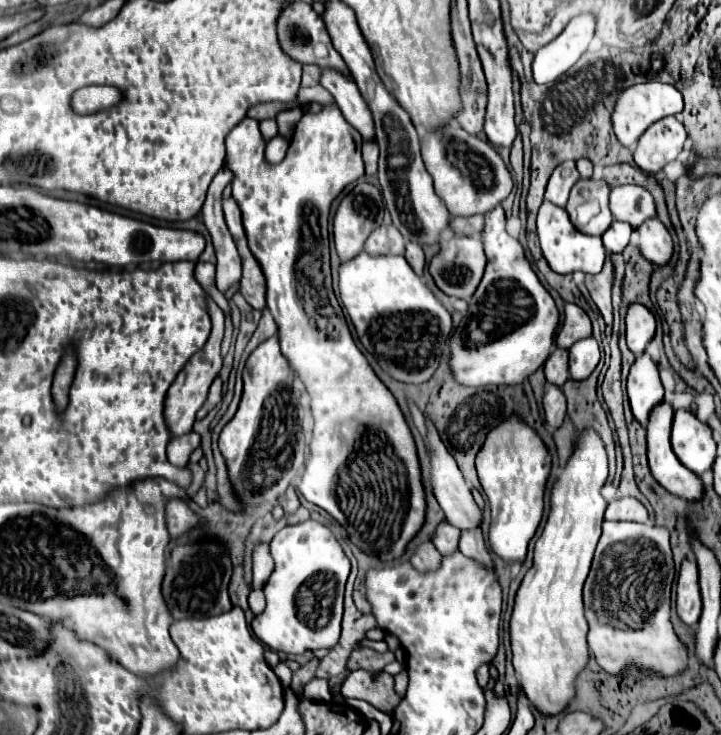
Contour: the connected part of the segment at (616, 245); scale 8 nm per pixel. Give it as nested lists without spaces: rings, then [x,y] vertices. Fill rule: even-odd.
[[[613,221],[601,239],[603,239],[605,249],[609,249],[613,253],[621,253],[629,243],[629,235],[631,235],[631,225],[627,225],[623,221]]]

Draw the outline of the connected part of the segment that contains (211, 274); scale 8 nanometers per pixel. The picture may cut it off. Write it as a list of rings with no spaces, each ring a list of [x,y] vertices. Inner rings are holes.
[[[199,261],[195,266],[195,279],[199,281],[199,285],[212,297],[213,301],[223,311],[225,317],[231,318],[231,310],[227,299],[216,287],[216,267],[215,264]]]

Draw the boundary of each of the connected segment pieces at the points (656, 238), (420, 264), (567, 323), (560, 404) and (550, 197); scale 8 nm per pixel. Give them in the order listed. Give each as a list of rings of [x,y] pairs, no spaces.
[[[659,219],[645,221],[639,229],[639,251],[657,267],[663,267],[673,257],[673,239]]]
[[[409,243],[407,249],[405,249],[405,259],[407,259],[407,263],[413,267],[413,271],[417,275],[425,273],[425,255],[423,255],[423,249],[419,245]]]
[[[567,303],[563,325],[561,325],[561,329],[555,337],[556,347],[568,351],[575,341],[587,339],[591,335],[592,323],[591,319],[587,317],[587,313],[581,307],[577,307],[573,303]]]
[[[555,385],[547,387],[547,393],[543,397],[543,411],[545,411],[545,421],[549,427],[553,427],[553,429],[561,427],[561,423],[565,419],[567,403],[565,403],[565,395],[559,387],[555,387]]]
[[[563,161],[561,165],[555,167],[555,171],[549,177],[545,199],[559,207],[565,207],[569,199],[569,191],[577,183],[577,179],[579,179],[579,171],[575,169],[575,161]]]

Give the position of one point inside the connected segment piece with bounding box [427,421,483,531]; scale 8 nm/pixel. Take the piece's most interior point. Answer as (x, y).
(455, 498)

